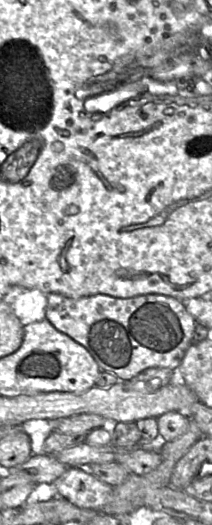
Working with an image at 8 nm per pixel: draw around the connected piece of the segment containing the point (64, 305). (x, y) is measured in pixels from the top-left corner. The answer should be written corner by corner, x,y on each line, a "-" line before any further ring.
59,293
47,294
46,319
59,331
83,345
102,371
114,374
119,381
131,381
148,368
175,370
192,343
196,327
195,317
186,308
186,302
161,294
145,294
131,298
118,298
95,294
70,298

